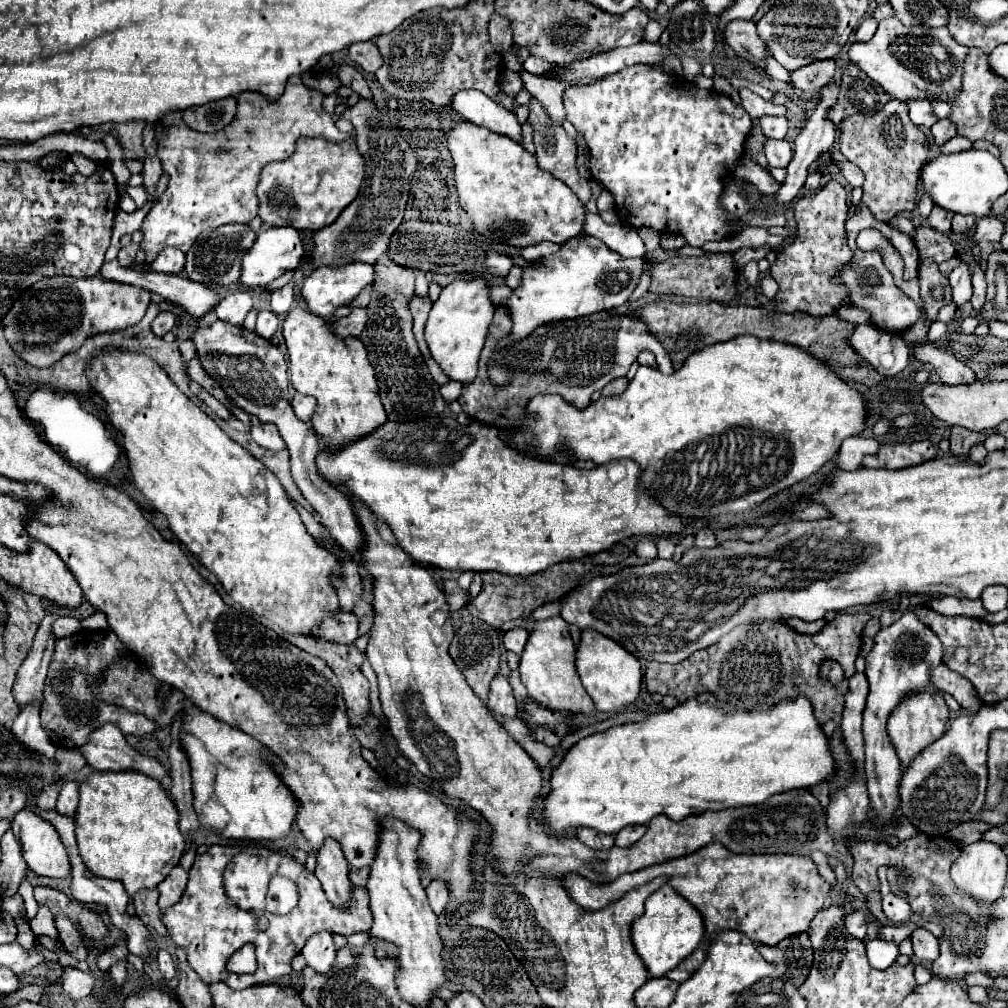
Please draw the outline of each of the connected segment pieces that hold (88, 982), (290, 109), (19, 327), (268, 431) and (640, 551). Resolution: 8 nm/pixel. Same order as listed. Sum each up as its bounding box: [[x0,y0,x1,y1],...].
[[61,967,95,1001],[143,75,349,263],[3,277,151,367],[251,423,285,451],[637,537,657,559]]

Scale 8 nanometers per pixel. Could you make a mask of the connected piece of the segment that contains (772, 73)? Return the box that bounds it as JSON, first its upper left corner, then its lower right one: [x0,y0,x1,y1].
[767,51,791,85]

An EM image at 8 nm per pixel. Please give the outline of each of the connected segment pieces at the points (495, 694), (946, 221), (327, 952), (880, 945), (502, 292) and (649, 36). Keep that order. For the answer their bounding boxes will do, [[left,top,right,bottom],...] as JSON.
[[489,675,517,717],[927,205,953,233],[301,931,337,973],[867,937,899,969],[489,283,511,305],[643,21,663,43]]

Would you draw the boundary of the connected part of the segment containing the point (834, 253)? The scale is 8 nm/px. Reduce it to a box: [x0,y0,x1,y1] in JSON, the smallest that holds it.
[771,183,855,317]

